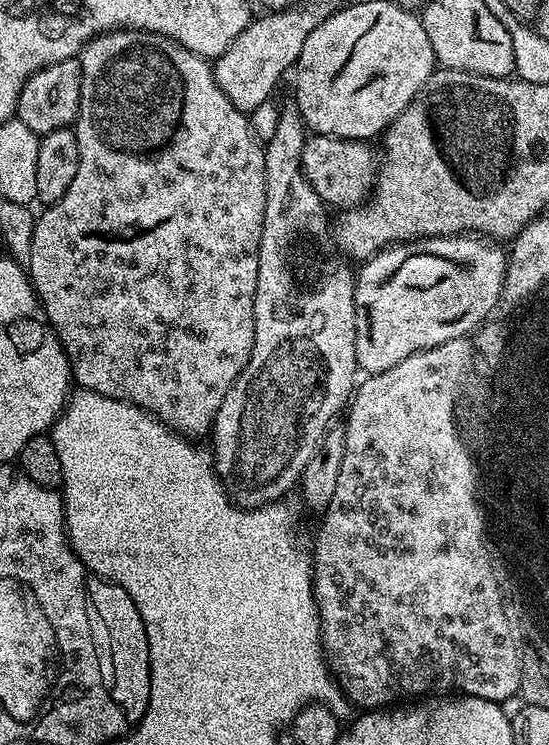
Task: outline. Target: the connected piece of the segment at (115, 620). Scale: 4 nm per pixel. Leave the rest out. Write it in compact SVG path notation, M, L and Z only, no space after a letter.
M89 577L85 581L85 595L98 606L98 612L108 624L107 638L110 648L110 674L114 676L110 691L112 700L125 712L129 721L139 722L149 708L150 690L152 689L152 669L149 658L149 640L145 623L138 613L134 600L122 586L110 583L100 577Z

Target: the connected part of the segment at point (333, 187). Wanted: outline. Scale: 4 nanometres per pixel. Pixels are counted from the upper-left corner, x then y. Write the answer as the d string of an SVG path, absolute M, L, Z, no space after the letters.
M309 135L302 150L302 170L310 186L319 194L325 205L336 207L336 210L355 208L364 203L372 195L378 171L378 156L368 149L369 145L363 140L340 140L336 136Z

